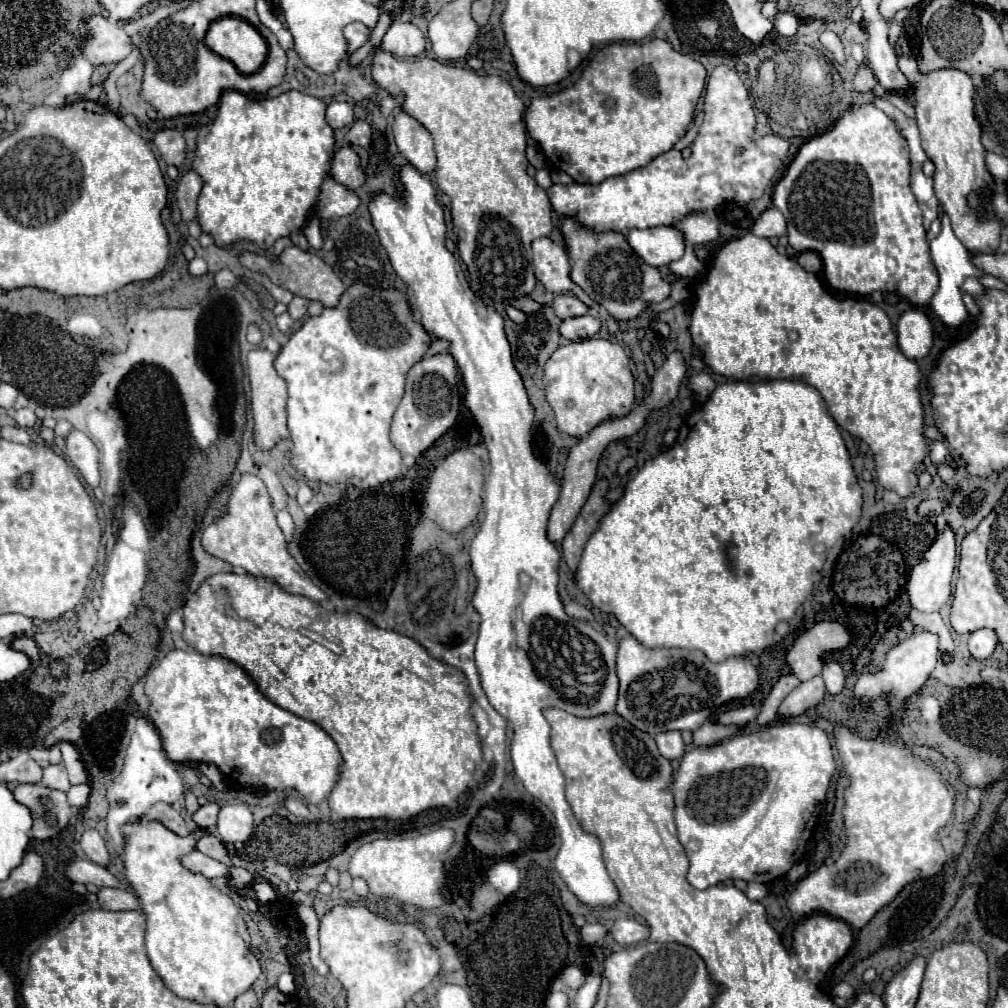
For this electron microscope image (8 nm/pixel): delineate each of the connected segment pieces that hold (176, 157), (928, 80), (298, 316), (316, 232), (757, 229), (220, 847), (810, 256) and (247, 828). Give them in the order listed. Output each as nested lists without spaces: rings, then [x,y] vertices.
[[[160,130],[154,134],[154,146],[158,148],[162,160],[166,164],[172,164],[176,168],[182,166],[184,162],[184,150],[186,150],[186,142],[180,136],[180,132],[176,130]]]
[[[910,56],[898,58],[898,68],[914,86],[916,96],[916,124],[920,130],[920,140],[926,156],[934,162],[934,186],[936,198],[942,204],[944,212],[952,220],[952,228],[956,238],[966,246],[970,256],[978,254],[996,254],[1000,244],[1000,220],[996,216],[986,218],[978,216],[968,204],[970,194],[990,192],[994,186],[992,174],[986,168],[986,150],[980,142],[982,126],[974,112],[974,82],[968,74],[960,70],[934,70],[928,74],[920,74],[916,68],[916,60]]]
[[[294,296],[292,302],[288,304],[288,314],[292,316],[292,320],[302,320],[306,316],[306,310],[308,310],[308,300],[306,298]]]
[[[312,216],[312,218],[310,218],[308,226],[304,228],[304,236],[308,238],[308,242],[310,242],[310,246],[312,246],[314,250],[322,250],[322,230],[320,230],[320,220],[318,220],[318,216]]]
[[[770,208],[766,210],[756,222],[754,222],[754,228],[752,232],[756,236],[762,236],[762,238],[772,238],[772,236],[784,236],[786,234],[786,220],[784,216],[780,214],[780,210],[776,208]]]
[[[206,834],[202,840],[198,840],[196,848],[198,848],[202,854],[206,854],[206,856],[210,856],[210,858],[214,858],[214,860],[230,862],[230,854],[226,852],[226,848],[224,848],[224,844],[220,842],[220,838],[214,836],[214,834]]]
[[[802,252],[802,254],[798,254],[798,264],[806,272],[812,272],[812,274],[820,274],[822,272],[822,262],[820,262],[816,252]]]
[[[226,804],[220,808],[216,832],[224,842],[244,842],[252,830],[252,812],[246,804]]]

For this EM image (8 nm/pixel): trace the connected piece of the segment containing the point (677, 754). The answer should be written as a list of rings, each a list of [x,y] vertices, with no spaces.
[[[668,732],[656,736],[656,746],[660,754],[668,760],[680,760],[684,756],[684,740],[680,732]]]

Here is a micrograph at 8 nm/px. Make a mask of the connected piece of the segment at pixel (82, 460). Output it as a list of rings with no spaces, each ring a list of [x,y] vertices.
[[[72,430],[66,438],[66,456],[72,460],[72,464],[78,468],[78,472],[84,476],[84,480],[98,488],[100,484],[100,468],[98,468],[98,448],[96,444],[80,430]]]

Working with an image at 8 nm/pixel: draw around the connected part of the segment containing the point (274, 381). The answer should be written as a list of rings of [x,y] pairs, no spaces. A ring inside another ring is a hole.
[[[252,350],[248,354],[248,378],[252,386],[252,406],[262,406],[254,412],[254,440],[260,450],[272,448],[288,436],[286,428],[286,382],[274,370],[274,354],[268,350]]]

